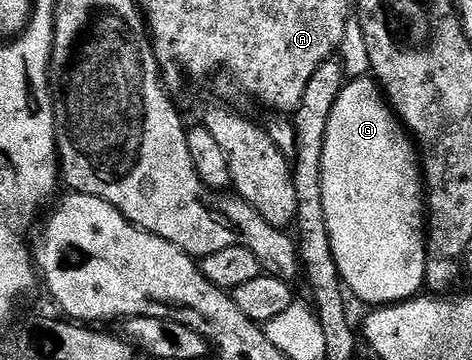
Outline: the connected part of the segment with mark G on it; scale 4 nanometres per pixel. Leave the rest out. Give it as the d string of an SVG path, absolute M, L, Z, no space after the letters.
M371 77L345 82L334 113L330 113L322 157L322 201L340 278L351 294L353 291L362 302L372 303L368 305L395 305L421 294L428 264L422 164L415 142Z

